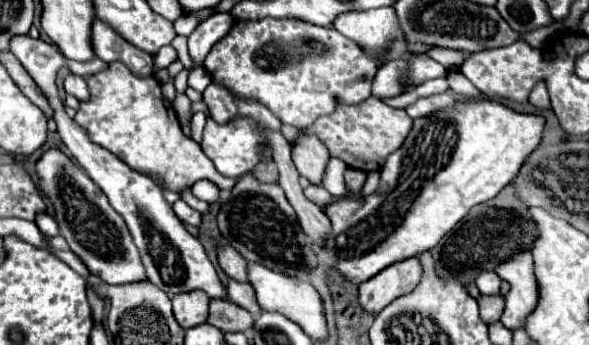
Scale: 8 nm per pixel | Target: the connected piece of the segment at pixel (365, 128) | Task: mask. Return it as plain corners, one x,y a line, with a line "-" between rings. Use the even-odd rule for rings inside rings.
371,96
359,104
339,104
333,114
317,118
311,128
319,134
333,158
343,160
349,168
375,172
385,164
387,156
403,144
407,132
411,130
411,124
413,120
407,116
405,110
391,108
379,98

